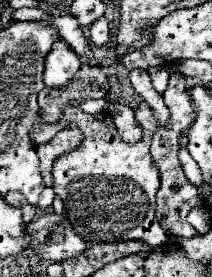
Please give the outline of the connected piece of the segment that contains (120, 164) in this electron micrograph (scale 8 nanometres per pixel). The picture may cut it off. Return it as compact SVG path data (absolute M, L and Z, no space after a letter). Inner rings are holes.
M142 102L134 112L136 122L142 128L142 140L136 144L120 140L112 116L108 112L86 114L76 106L68 106L62 112L62 118L55 124L46 123L38 115L30 130L30 139L35 146L48 142L70 124L76 124L86 136L84 144L72 154L58 158L52 170L54 192L62 198L72 228L76 228L76 232L80 232L84 240L140 240L150 246L160 246L168 242L168 234L154 218L156 192L160 188L160 172L156 170L156 164L150 156L150 140L158 126L146 102Z

